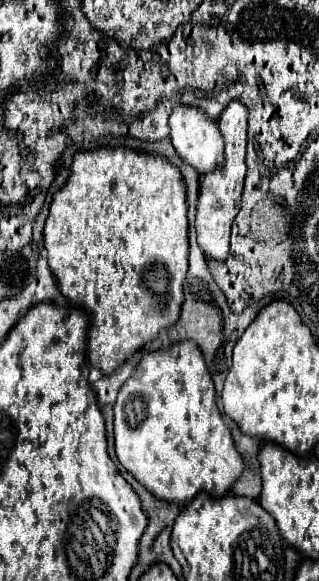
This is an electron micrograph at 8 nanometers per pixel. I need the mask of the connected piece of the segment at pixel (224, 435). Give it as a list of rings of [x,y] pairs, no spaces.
[[[175,342],[165,350],[149,352],[141,358],[135,374],[121,386],[115,402],[115,450],[119,462],[159,500],[185,504],[201,492],[219,498],[231,490],[245,462],[215,404],[213,380],[195,342]]]

